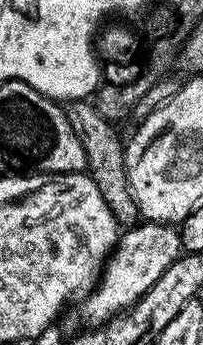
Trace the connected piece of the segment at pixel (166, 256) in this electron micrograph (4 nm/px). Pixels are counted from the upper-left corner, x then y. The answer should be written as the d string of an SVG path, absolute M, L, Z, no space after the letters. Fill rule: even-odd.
M139 222L128 227L107 257L95 287L78 301L80 304L75 312L76 318L83 326L98 326L112 320L120 312L126 312L159 281L161 274L169 270L169 266L179 259L182 252L183 243L176 225Z

